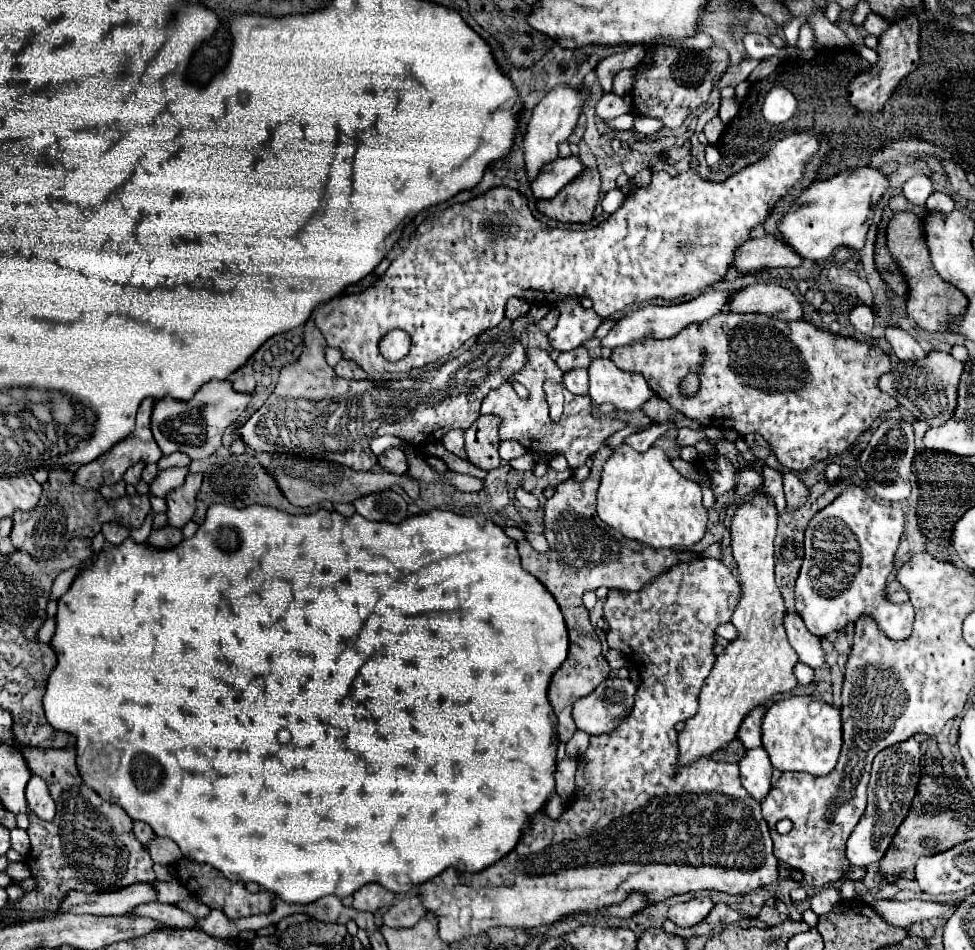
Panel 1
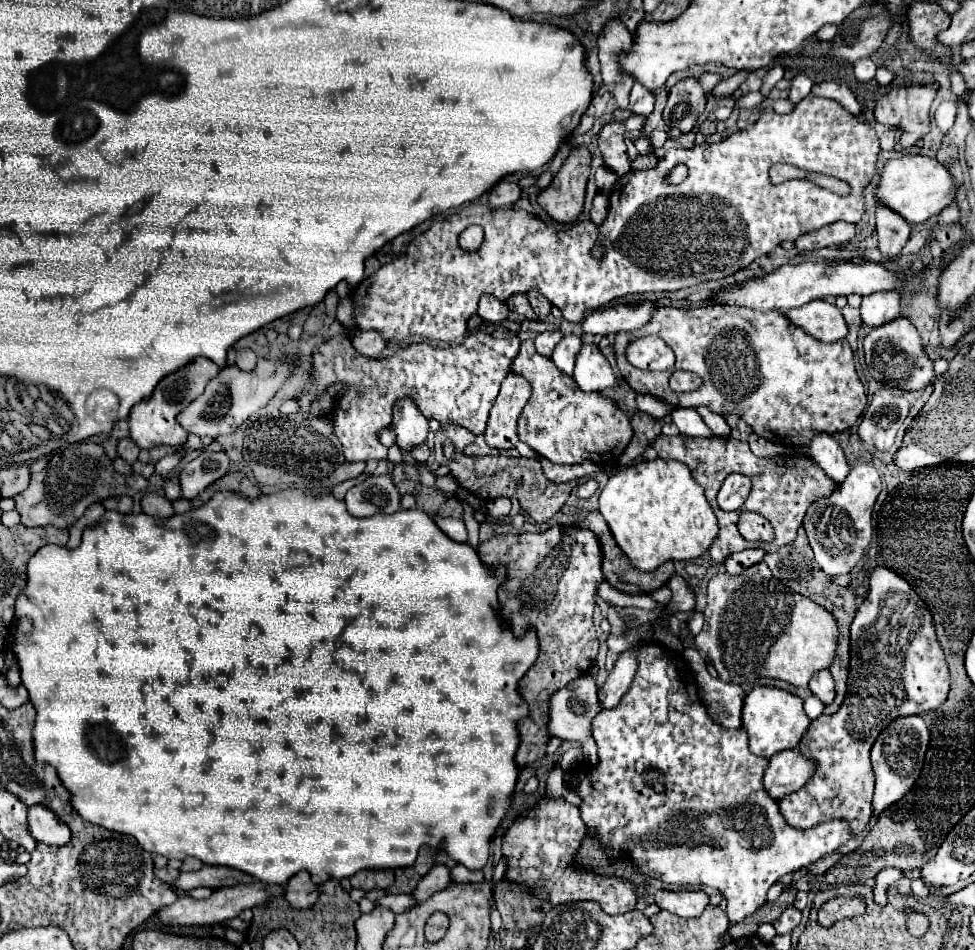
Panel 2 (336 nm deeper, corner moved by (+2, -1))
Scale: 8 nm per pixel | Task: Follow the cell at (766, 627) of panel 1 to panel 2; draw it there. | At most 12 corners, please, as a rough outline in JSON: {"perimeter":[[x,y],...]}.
{"perimeter":[[765,562],[708,583],[703,642],[723,682],[807,686],[839,634]]}

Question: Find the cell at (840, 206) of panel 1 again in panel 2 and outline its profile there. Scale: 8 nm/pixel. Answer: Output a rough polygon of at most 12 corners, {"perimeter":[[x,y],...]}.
{"perimeter":[[905,154],[883,166],[875,200],[909,224],[955,200],[949,170]]}

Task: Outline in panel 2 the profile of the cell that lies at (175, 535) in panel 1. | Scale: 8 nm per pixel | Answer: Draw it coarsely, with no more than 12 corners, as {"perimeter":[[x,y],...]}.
{"perimeter":[[145,494],[141,508],[147,516],[171,518],[171,502],[163,494]]}

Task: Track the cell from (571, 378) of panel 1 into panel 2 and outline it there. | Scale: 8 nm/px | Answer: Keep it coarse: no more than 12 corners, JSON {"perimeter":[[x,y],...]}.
{"perimeter":[[565,336],[551,356],[555,366],[573,376],[583,342]]}

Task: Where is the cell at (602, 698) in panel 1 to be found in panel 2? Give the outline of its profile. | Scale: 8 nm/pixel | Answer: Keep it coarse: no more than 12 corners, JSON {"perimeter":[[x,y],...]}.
{"perimeter":[[595,674],[551,696],[551,736],[579,744],[589,764],[601,712]]}

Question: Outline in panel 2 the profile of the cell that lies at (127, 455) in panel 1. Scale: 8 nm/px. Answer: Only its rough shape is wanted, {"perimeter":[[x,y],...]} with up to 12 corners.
{"perimeter":[[207,358],[165,376],[131,408],[141,450],[179,446],[175,416],[219,372]]}

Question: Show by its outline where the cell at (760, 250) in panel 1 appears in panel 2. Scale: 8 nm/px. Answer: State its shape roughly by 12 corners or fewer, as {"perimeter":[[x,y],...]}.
{"perimeter":[[835,222],[795,240],[797,252],[847,244],[855,224]]}

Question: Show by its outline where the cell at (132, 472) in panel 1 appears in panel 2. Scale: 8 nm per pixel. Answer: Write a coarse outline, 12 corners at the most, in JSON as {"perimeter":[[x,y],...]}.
{"perimeter":[[129,438],[117,446],[119,458],[127,464],[135,464],[139,448]]}

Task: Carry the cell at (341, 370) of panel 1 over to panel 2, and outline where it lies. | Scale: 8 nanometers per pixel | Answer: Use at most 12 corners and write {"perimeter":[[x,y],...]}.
{"perimeter":[[353,332],[351,344],[367,358],[385,348],[377,332]]}

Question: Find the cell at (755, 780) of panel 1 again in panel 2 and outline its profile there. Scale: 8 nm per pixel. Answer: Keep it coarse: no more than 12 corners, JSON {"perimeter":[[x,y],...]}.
{"perimeter":[[795,748],[769,758],[763,786],[781,800],[813,774]]}

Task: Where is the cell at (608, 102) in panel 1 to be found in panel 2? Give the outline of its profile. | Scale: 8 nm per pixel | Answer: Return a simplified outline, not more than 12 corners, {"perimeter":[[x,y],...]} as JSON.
{"perimeter":[[641,84],[631,88],[631,112],[649,116],[655,94]]}

